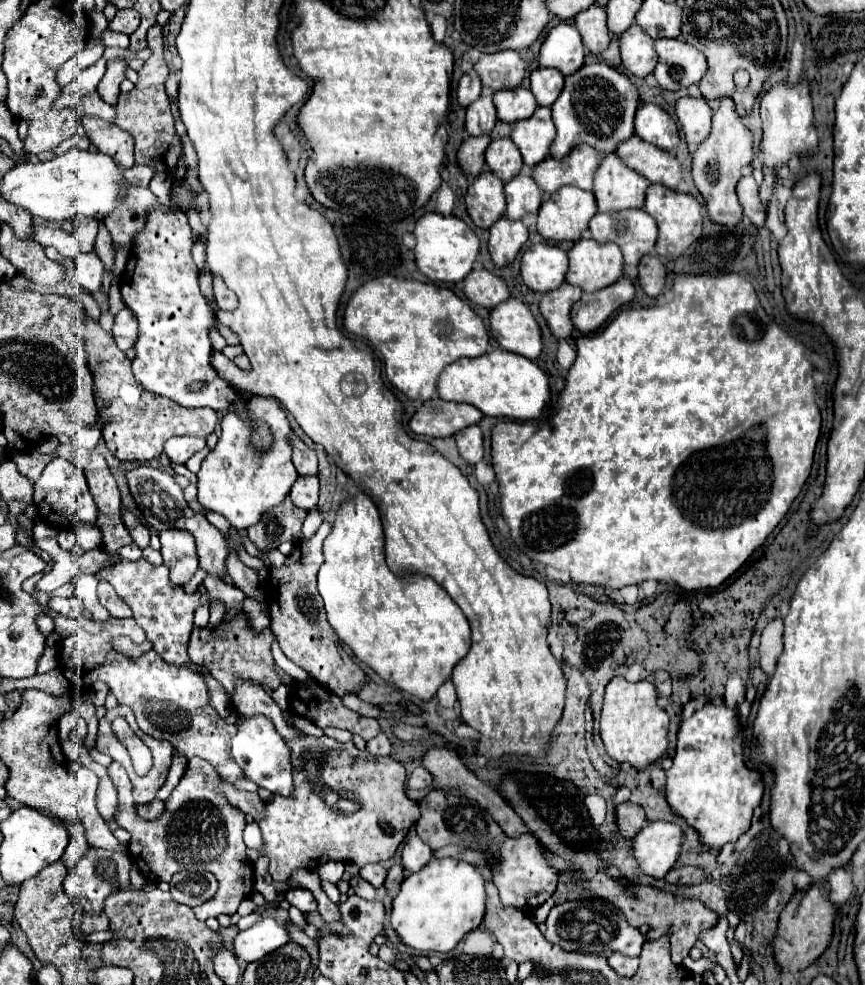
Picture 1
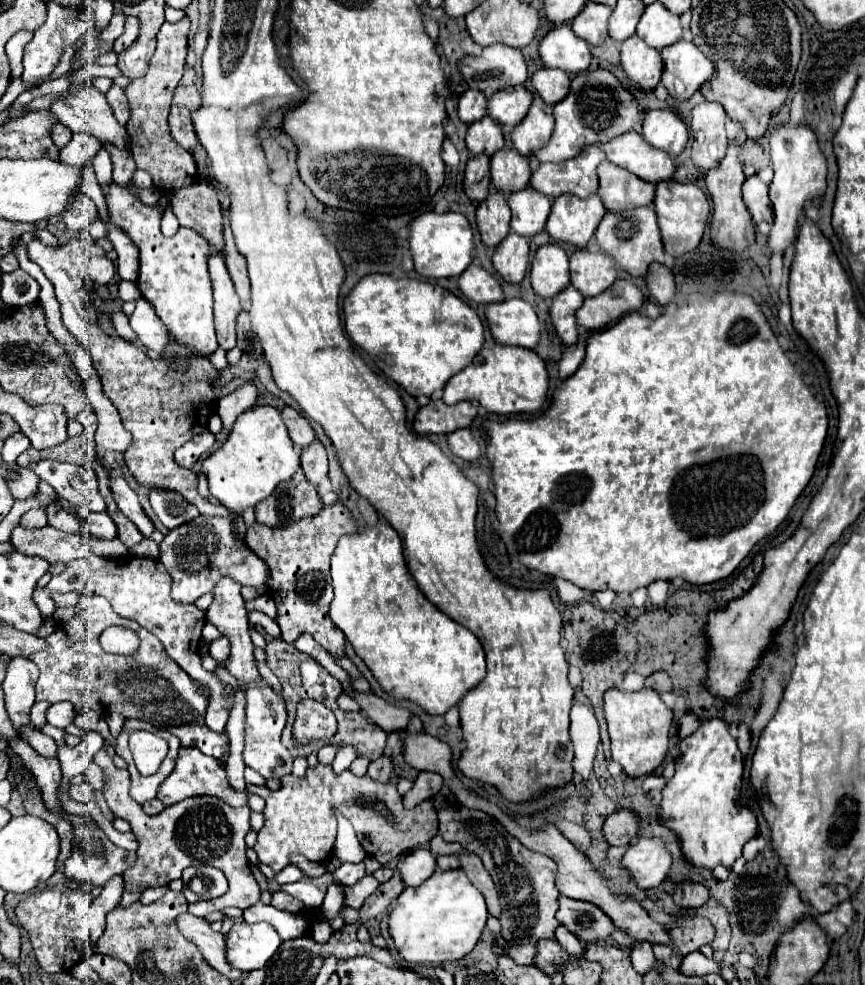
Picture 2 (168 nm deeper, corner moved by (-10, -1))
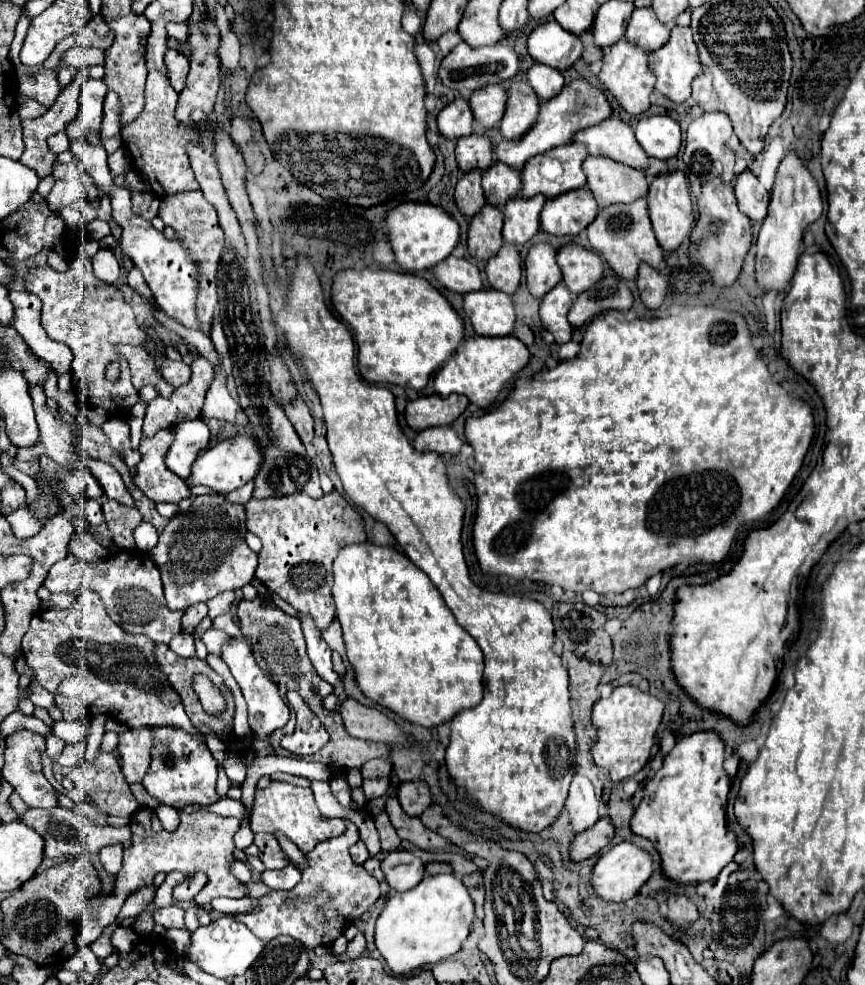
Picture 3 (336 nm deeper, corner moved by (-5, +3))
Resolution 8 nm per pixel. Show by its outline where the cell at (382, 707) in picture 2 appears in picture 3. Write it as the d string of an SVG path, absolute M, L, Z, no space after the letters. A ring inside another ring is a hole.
M299 612L299 620L301 620L301 628L303 628L303 634L305 634L305 642L307 642L307 652L309 652L309 658L313 662L315 670L331 686L343 688L341 676L337 676L333 672L333 666L331 666L331 650L329 650L327 642L321 638L321 632L317 630L313 618L309 614L305 614L305 612Z

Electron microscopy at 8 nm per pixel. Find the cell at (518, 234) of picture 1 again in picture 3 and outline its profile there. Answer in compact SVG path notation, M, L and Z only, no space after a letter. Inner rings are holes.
M505 244L499 254L487 262L485 274L493 290L501 290L511 296L521 280L521 262L517 248Z

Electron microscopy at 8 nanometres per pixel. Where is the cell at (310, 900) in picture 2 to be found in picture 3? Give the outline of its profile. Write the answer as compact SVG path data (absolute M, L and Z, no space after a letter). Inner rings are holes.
M285 866L281 870L265 870L261 882L271 890L291 890L301 880L301 872L295 866Z

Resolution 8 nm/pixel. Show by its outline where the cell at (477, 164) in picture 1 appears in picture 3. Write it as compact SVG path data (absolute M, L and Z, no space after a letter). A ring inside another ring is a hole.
M471 170L459 178L455 186L455 202L457 202L459 212L469 220L485 206L479 170Z

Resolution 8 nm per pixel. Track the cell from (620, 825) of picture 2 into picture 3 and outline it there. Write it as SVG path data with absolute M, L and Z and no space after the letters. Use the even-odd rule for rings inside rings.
M601 818L585 832L579 832L573 836L571 846L569 846L569 858L573 862L587 860L599 854L603 848L607 848L611 838L613 838L613 824L609 818Z

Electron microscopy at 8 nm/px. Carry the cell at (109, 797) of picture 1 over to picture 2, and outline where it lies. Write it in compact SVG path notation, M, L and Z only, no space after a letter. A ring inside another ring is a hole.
M92 762L90 766L88 766L88 770L86 770L86 778L88 778L88 782L94 786L94 790L96 792L100 792L100 794L104 794L104 774L102 774L102 770L96 766L96 762Z

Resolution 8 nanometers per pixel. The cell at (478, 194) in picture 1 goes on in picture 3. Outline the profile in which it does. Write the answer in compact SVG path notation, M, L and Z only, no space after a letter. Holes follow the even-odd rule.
M485 204L483 210L469 224L467 244L469 244L471 258L483 260L483 262L493 258L503 246L501 230L503 230L501 210L497 206Z

